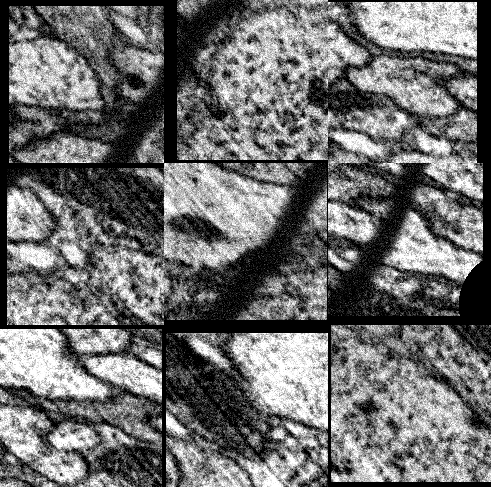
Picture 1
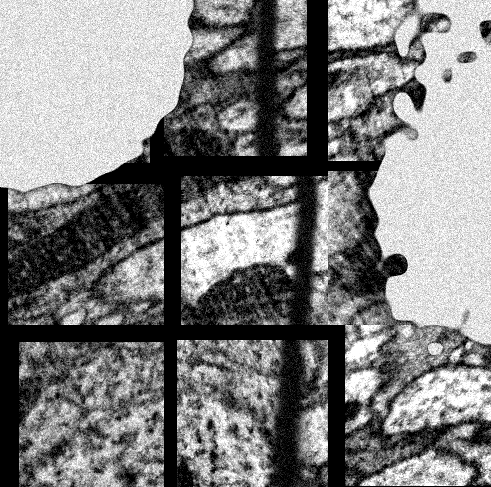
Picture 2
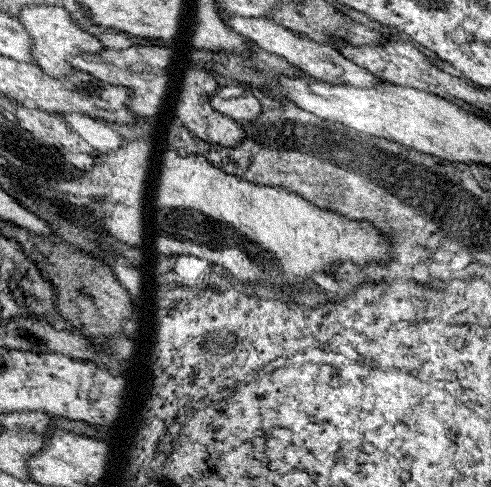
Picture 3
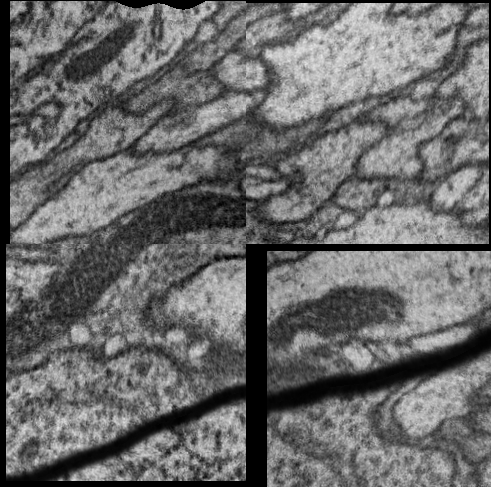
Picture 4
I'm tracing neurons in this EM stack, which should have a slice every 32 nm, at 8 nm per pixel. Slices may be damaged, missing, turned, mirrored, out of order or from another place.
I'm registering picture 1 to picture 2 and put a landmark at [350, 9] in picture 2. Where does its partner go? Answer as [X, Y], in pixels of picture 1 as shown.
[413, 9]

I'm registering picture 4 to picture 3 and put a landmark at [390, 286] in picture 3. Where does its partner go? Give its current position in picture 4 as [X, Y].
[135, 359]

